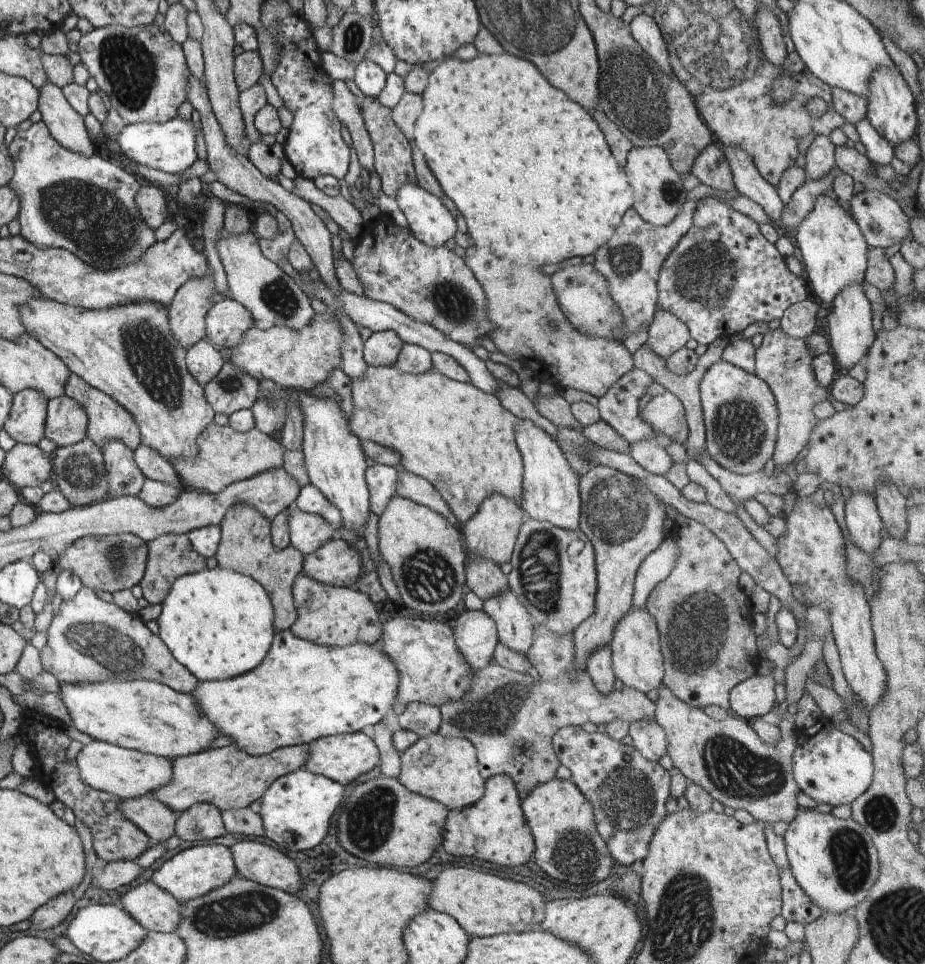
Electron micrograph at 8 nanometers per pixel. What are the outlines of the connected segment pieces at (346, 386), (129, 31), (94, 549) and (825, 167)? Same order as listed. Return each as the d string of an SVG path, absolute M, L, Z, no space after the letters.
M334 369L324 382L310 391L310 394L316 395L318 398L336 399L340 408L350 418L353 409L351 381L342 369Z
M157 24L130 28L124 25L95 28L90 33L81 36L77 52L80 54L80 60L86 65L90 77L94 77L99 89L107 95L108 105L116 109L126 124L171 121L178 114L180 104L186 100L190 72L184 60L182 46L165 28Z
M120 533L103 537L84 537L70 546L55 562L56 570L67 570L83 582L83 586L108 592L131 589L139 584L146 574L150 558L148 543L138 535Z
M826 135L815 136L805 150L805 174L811 179L824 176L835 164L835 144Z

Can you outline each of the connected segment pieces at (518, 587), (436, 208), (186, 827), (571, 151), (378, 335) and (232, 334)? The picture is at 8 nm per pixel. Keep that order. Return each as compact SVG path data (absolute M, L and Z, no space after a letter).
M531 518L522 523L509 562L512 564L512 570L507 574L509 589L528 609L536 627L546 625L556 634L572 634L575 628L594 612L597 593L595 552L593 544L579 528L563 529Z
M418 184L397 190L396 202L416 238L431 247L444 247L456 234L456 219L440 199Z
M203 802L187 808L178 818L175 834L183 840L214 840L227 834L221 810Z
M510 53L504 56L481 54L469 61L445 58L439 60L438 66L430 72L428 84L421 95L423 109L415 122L414 144L425 154L426 162L442 192L463 214L467 222L467 233L471 236L474 246L490 249L500 259L514 263L534 264L536 267L548 264L548 260L558 263L573 256L588 256L588 254L595 254L614 236L616 229L622 224L625 212L633 206L633 188L629 178L625 174L625 169L612 156L604 133L597 122L583 106L552 86L532 61Z
M395 330L373 332L364 343L364 360L370 366L394 366L403 344L402 337Z
M234 298L215 304L206 316L206 338L214 346L232 349L245 340L245 334L254 326L251 312Z

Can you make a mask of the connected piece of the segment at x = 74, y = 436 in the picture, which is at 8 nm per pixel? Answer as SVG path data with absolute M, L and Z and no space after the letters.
M70 395L51 398L47 405L45 436L58 447L75 445L88 434L88 414Z

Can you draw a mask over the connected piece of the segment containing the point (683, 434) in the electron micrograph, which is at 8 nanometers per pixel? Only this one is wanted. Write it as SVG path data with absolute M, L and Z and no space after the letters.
M666 391L655 396L646 405L641 420L662 431L670 442L683 444L689 438L689 426L682 401L674 393Z

